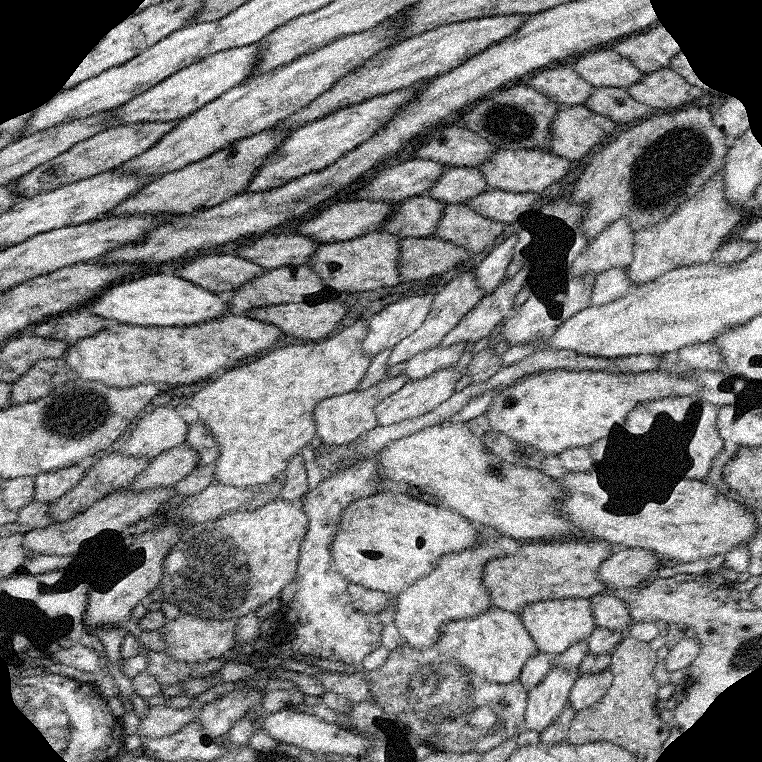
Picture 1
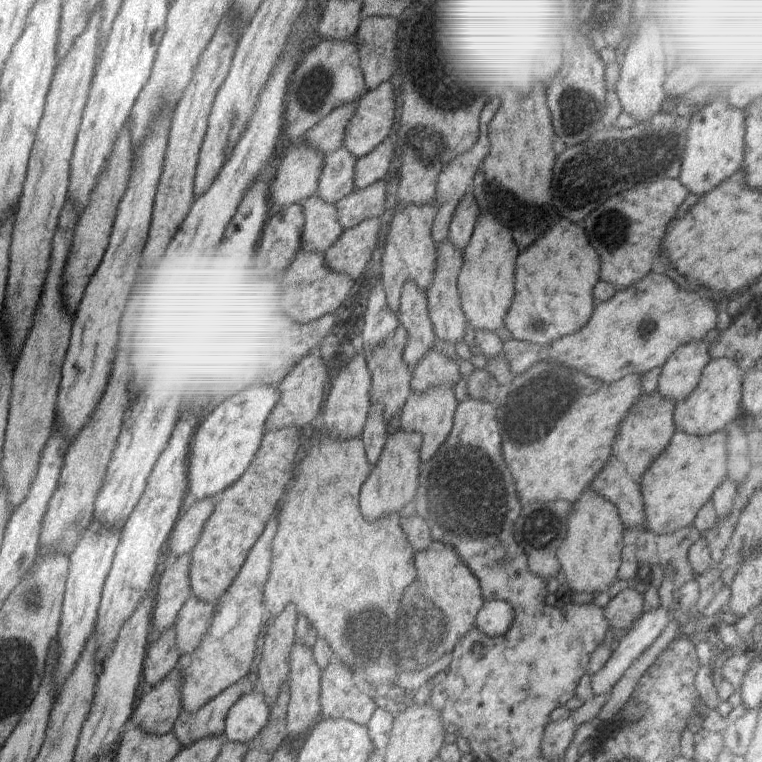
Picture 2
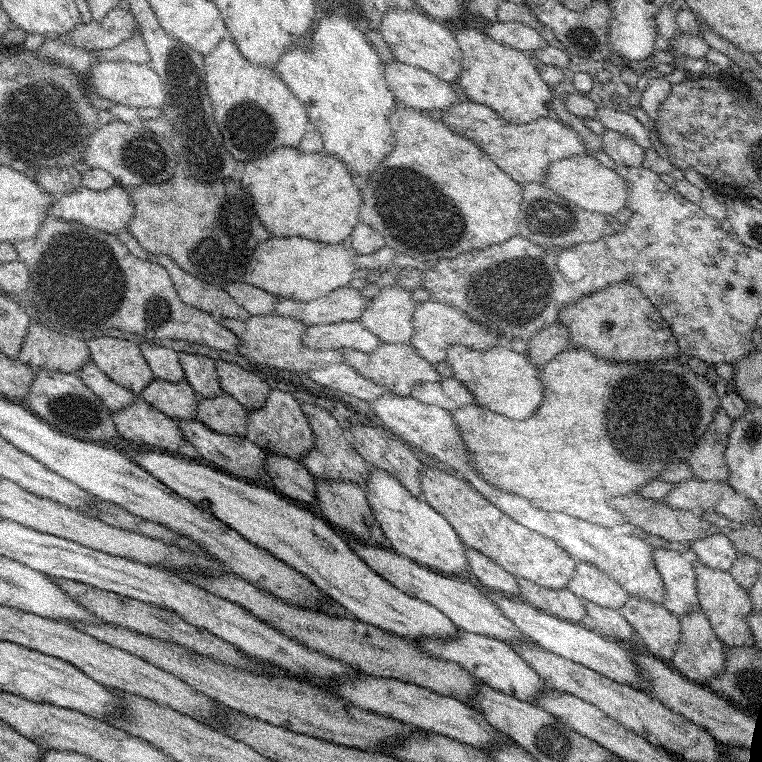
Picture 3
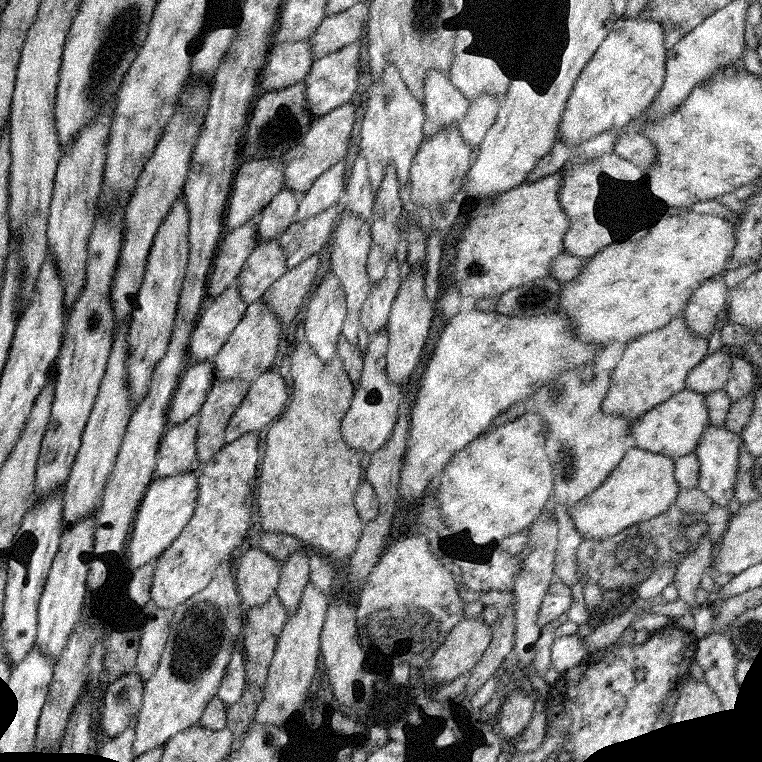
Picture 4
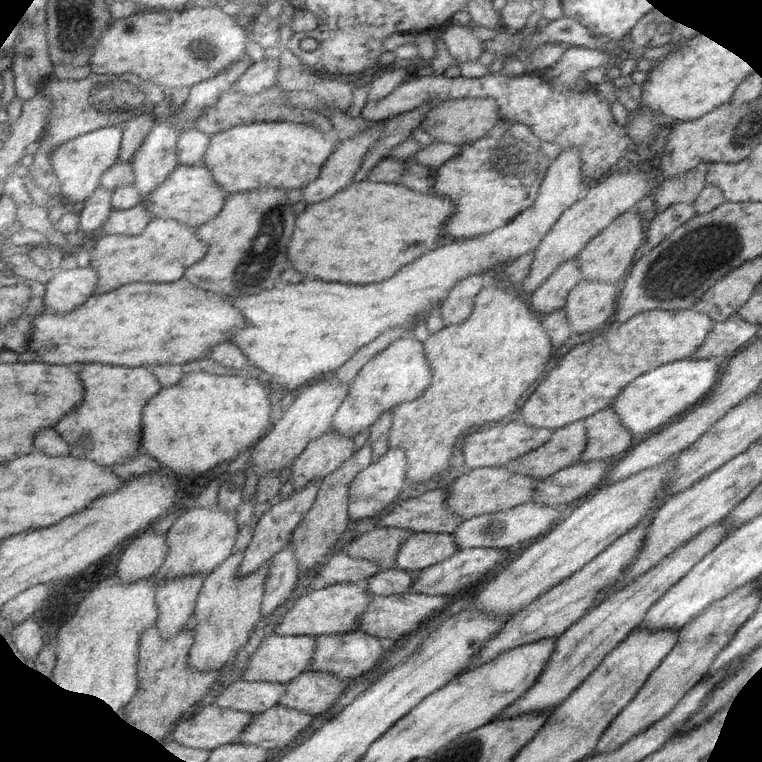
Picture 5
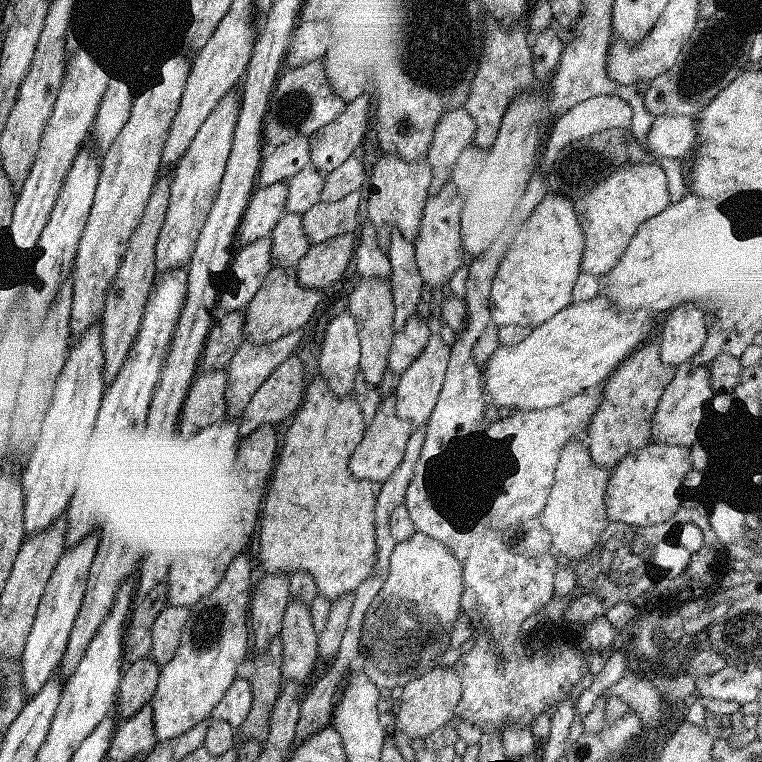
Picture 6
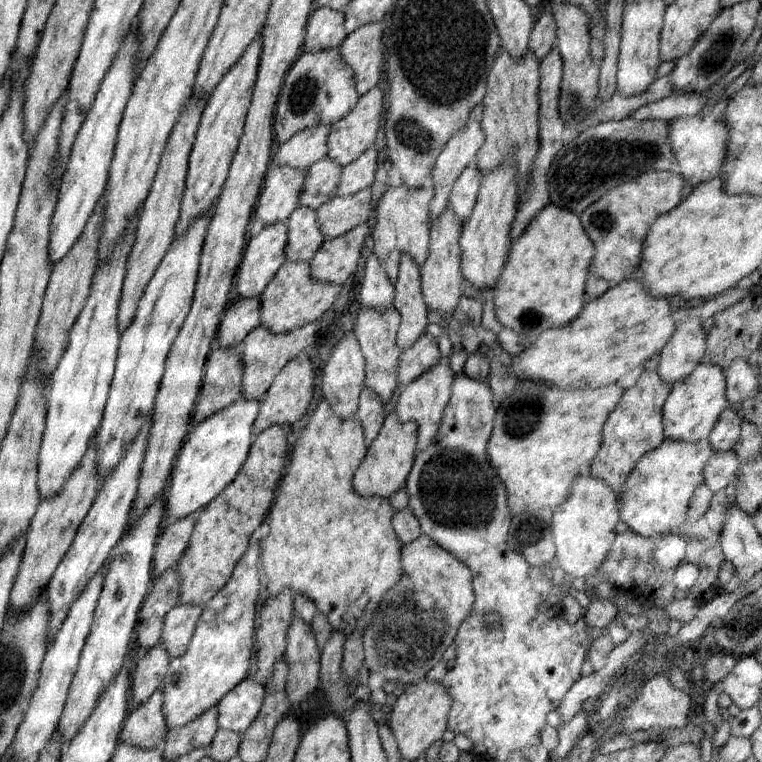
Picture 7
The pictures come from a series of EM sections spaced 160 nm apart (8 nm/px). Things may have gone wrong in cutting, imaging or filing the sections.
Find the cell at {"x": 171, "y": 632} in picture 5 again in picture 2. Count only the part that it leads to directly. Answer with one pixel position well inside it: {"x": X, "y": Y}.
{"x": 458, "y": 179}

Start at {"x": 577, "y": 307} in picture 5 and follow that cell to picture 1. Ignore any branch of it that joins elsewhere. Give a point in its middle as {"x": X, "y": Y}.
{"x": 164, "y": 428}

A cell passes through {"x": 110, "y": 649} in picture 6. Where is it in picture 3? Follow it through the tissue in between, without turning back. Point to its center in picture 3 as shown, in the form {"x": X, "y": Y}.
{"x": 469, "y": 608}

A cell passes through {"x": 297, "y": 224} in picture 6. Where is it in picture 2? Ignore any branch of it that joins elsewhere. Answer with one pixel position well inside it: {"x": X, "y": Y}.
{"x": 321, "y": 229}

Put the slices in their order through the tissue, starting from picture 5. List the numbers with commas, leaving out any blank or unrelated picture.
5, 4, 1, 6, 7, 2, 3

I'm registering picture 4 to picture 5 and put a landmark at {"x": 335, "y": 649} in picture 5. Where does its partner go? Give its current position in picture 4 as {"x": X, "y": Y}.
{"x": 273, "y": 133}

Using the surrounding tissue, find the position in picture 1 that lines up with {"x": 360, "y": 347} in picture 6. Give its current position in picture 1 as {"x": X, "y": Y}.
{"x": 399, "y": 349}

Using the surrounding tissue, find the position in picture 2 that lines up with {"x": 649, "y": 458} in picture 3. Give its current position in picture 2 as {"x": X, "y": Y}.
{"x": 336, "y": 646}

